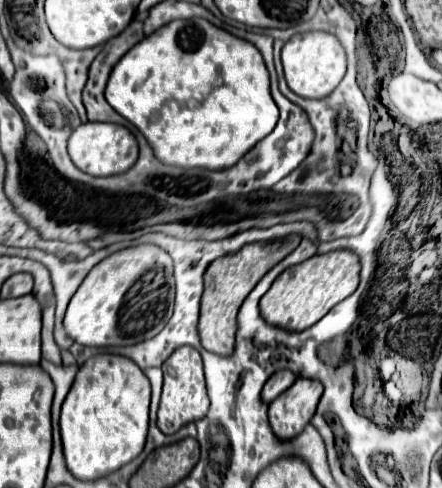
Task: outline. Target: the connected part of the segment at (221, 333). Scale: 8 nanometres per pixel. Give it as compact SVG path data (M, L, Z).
M291 235L273 243L251 243L245 245L239 253L215 259L205 273L205 291L201 299L201 315L199 315L199 337L201 345L217 355L231 355L235 349L235 333L237 333L237 311L251 289L261 281L261 277L273 269L283 257L287 257L297 245L301 237Z

